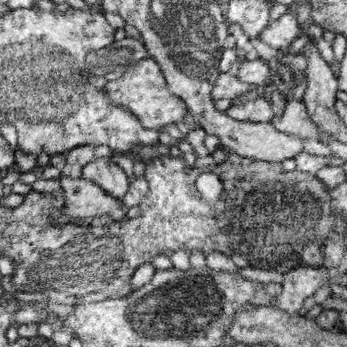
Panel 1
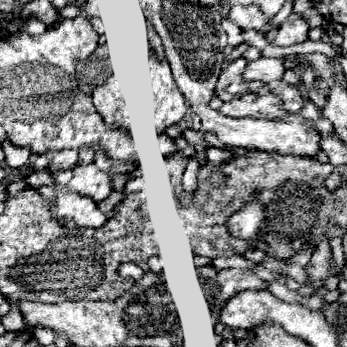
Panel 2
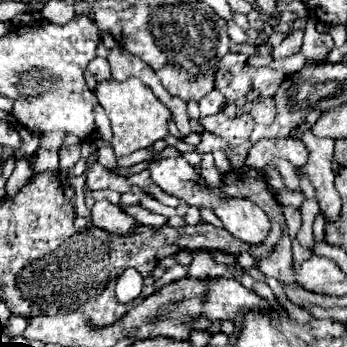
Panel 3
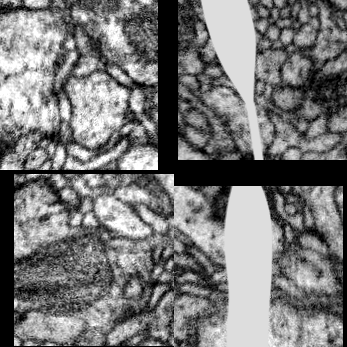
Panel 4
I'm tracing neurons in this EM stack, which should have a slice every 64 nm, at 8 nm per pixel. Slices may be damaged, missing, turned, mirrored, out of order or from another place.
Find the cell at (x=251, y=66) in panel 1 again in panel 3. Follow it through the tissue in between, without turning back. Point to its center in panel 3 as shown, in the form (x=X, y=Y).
(x=268, y=84)

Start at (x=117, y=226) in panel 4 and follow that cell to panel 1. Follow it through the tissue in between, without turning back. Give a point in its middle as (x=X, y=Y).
(x=84, y=201)

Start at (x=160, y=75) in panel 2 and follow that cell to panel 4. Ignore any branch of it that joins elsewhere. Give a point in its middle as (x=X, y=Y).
(x=98, y=107)

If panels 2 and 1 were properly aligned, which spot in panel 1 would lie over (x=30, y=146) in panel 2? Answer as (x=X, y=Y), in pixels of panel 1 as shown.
(x=41, y=145)

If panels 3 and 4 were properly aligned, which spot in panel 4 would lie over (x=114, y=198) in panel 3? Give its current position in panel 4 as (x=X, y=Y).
(x=111, y=193)

